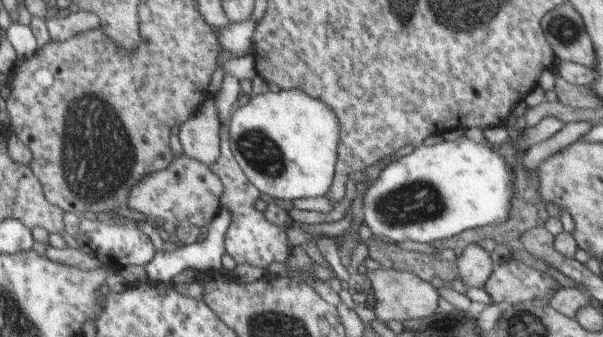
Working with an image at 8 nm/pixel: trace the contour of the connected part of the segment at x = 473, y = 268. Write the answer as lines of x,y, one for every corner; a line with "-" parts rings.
470,243
456,258
458,276
470,287
482,288
495,268
490,255
476,243

